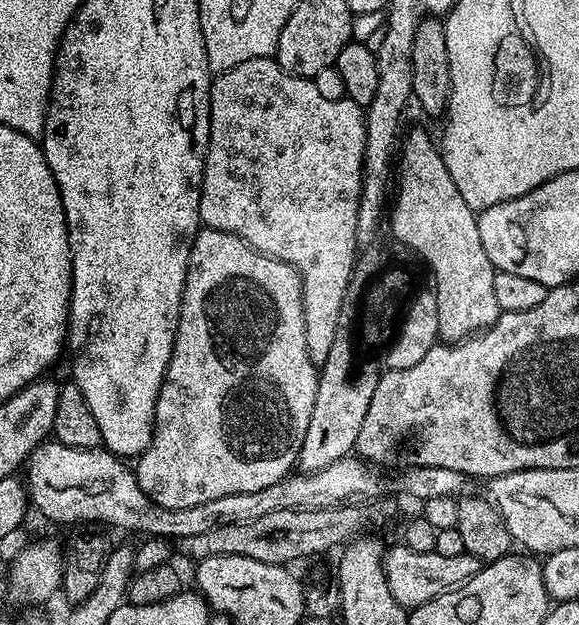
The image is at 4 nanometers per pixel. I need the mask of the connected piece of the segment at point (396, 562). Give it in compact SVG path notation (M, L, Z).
M396 544L396 547L382 558L382 576L388 582L387 593L394 600L398 600L401 608L415 608L434 600L440 594L445 594L447 590L463 586L478 573L481 565L473 554L438 556L436 552L410 552L410 548Z

